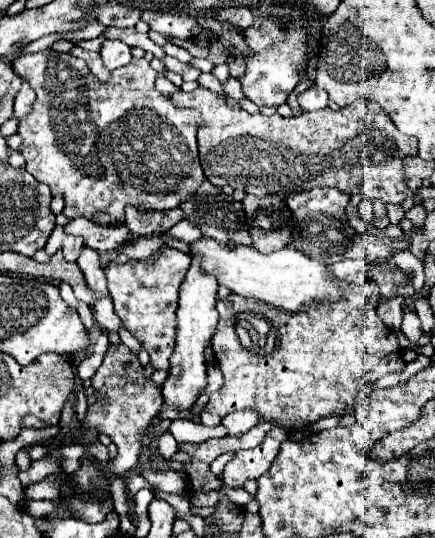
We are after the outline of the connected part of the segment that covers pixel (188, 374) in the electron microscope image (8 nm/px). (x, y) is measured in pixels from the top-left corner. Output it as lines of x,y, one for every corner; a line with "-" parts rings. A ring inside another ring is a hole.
193,256
191,268
181,284
181,294
179,294
177,346
171,356
171,370
169,370
167,382
161,388
167,406
173,410
189,410
195,404
199,392
207,384
203,350
211,344
211,336
213,336
213,330
219,320
219,314
215,310
217,286
219,286
217,278
213,278
211,274
205,274
205,270
201,268
201,256

